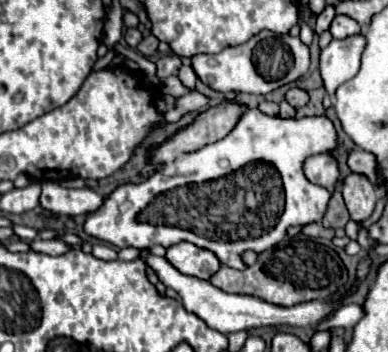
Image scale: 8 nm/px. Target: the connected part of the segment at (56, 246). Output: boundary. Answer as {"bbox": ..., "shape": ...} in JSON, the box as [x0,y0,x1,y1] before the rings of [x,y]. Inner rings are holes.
{"bbox":[31,238,71,256],"shape":[[[61,238],[59,240],[33,240],[31,242],[31,248],[35,252],[49,254],[49,256],[61,256],[61,254],[65,254],[65,252],[71,250],[71,246],[65,244]]]}

